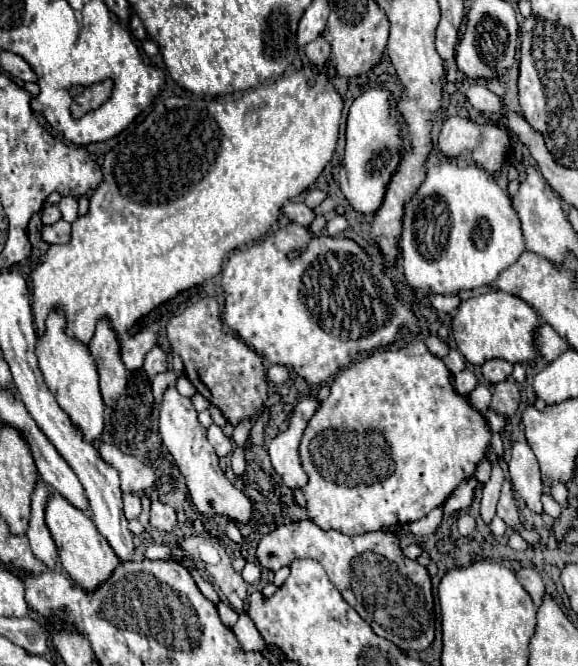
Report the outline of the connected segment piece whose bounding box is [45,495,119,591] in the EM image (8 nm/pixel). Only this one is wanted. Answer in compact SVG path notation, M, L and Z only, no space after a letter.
M51 495L45 507L45 523L57 545L63 569L79 587L93 591L97 585L101 585L101 581L111 577L113 569L119 565L119 557L111 549L109 541L97 531L93 519L85 511L77 509L61 495Z

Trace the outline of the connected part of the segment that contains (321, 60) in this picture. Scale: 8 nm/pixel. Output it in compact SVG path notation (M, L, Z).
M317 37L315 41L311 41L305 47L305 55L309 57L309 61L315 67L323 67L329 61L329 57L331 57L331 45L323 37Z

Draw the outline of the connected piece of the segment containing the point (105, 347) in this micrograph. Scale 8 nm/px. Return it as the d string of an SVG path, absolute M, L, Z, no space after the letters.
M103 319L97 323L95 337L89 343L89 351L95 357L97 373L99 373L99 389L103 403L113 407L119 399L121 391L127 383L127 373L119 357L119 341L111 329L111 325Z

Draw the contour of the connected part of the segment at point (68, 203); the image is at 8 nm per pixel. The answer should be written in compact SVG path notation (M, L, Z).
M63 197L57 207L59 207L65 221L73 223L77 219L77 199L75 197Z

